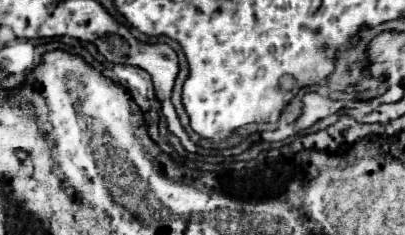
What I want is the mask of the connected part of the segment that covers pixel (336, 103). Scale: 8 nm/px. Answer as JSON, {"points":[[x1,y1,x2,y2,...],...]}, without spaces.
{"points":[[307,92,303,94,301,98,301,116,287,124,287,126,279,126,277,130,273,132,261,132,259,136,261,138,267,138,267,140,283,140,283,138,289,138,289,136,295,136,297,132,301,130,307,130,311,124,315,124,319,118,325,118,341,108,351,109,357,102,363,102,360,99,353,100,335,100,335,98,323,98,321,94,317,92]]}

